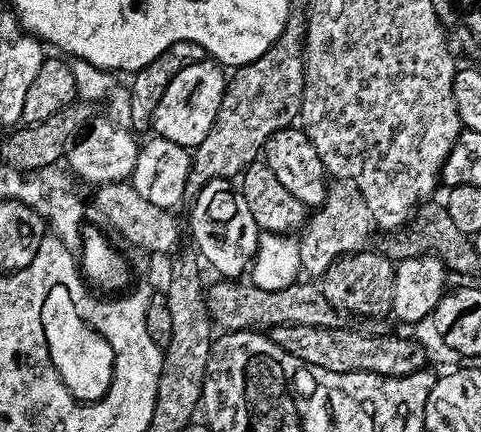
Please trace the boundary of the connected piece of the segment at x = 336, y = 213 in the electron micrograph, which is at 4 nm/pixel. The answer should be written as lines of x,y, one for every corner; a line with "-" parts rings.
333,182
328,188
328,195
323,203
307,216
302,228
304,236
299,236
303,270
316,275
312,277
323,276
335,259
341,259
343,255
349,255
351,251
361,250
367,244
364,242
367,241
371,231
374,231
372,214
355,183

